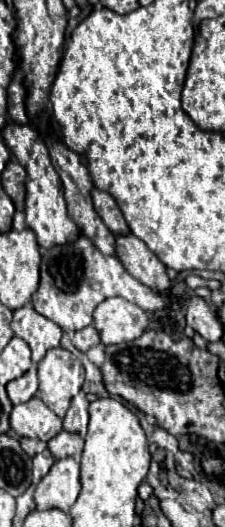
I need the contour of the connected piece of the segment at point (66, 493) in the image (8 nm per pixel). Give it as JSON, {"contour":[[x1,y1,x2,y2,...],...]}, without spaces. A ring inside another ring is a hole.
{"contour":[[57,459,55,467,35,489,37,509,69,511,81,493,80,464,73,459]]}

